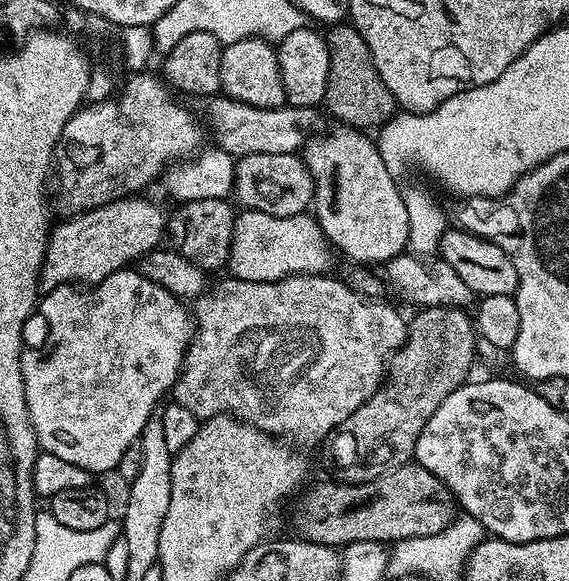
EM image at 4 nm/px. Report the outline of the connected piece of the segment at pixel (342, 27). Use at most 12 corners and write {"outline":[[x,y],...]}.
{"outline":[[334,24],[325,109],[380,128],[396,103],[353,24]]}

